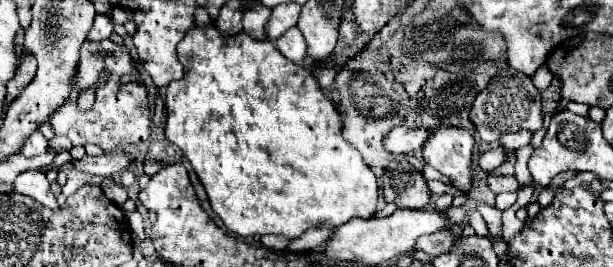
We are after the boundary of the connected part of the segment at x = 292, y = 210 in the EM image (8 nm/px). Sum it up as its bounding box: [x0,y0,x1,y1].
[164,26,378,238]

